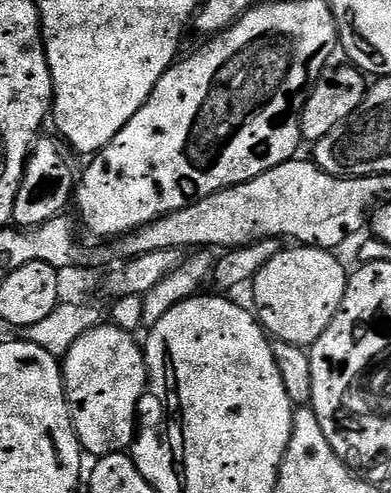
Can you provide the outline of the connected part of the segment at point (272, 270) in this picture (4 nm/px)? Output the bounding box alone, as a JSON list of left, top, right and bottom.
[251,244,347,348]

